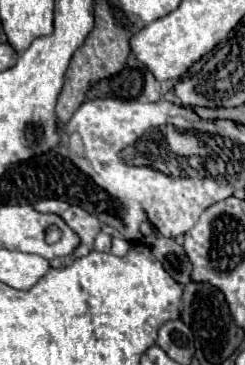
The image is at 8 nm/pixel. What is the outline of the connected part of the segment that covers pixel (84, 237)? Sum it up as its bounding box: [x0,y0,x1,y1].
[51,206,99,268]

